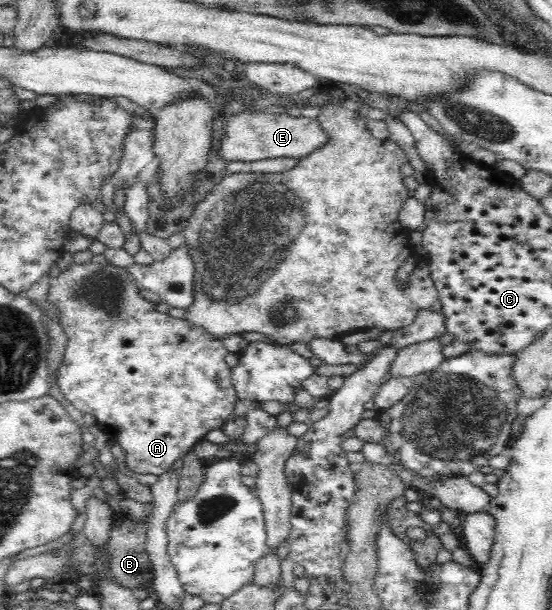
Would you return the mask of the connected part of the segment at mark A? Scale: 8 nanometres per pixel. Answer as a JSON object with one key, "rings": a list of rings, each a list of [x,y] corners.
{"rings":[[[92,261],[83,265],[73,263],[65,272],[61,272],[59,276],[51,278],[48,285],[47,301],[57,307],[59,312],[58,322],[68,337],[63,364],[61,364],[57,374],[59,388],[65,399],[71,402],[71,406],[75,407],[82,414],[93,416],[99,428],[108,435],[109,440],[123,448],[125,466],[133,474],[160,475],[171,467],[177,459],[183,458],[186,452],[203,439],[206,432],[209,432],[211,428],[223,426],[232,419],[233,410],[236,408],[235,405],[239,399],[236,397],[233,385],[230,383],[230,366],[224,360],[229,353],[228,350],[219,341],[211,340],[211,337],[205,335],[203,331],[191,329],[185,323],[185,320],[159,312],[156,308],[157,301],[135,287],[133,281],[123,273],[120,266],[113,264],[101,265]]]}

